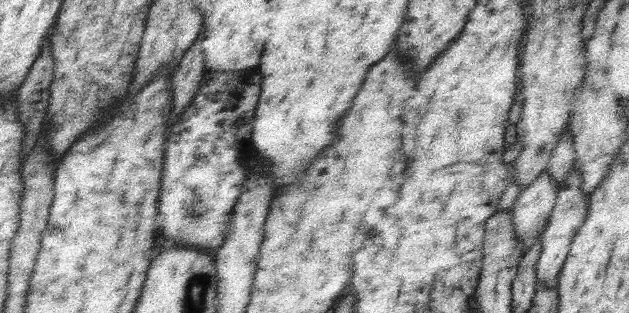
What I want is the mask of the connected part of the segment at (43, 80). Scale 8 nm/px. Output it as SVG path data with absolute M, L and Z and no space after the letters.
M53 29L46 37L42 53L16 93L19 119L27 129L26 143L23 145L24 159L36 145L47 115L46 106L49 102L49 89L54 77L55 62L51 48L52 31Z

